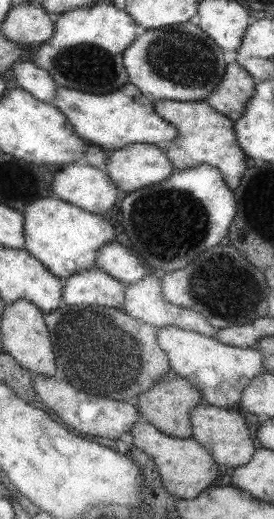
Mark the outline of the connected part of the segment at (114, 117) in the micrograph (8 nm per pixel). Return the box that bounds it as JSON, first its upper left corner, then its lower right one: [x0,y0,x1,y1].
[53,82,177,152]

